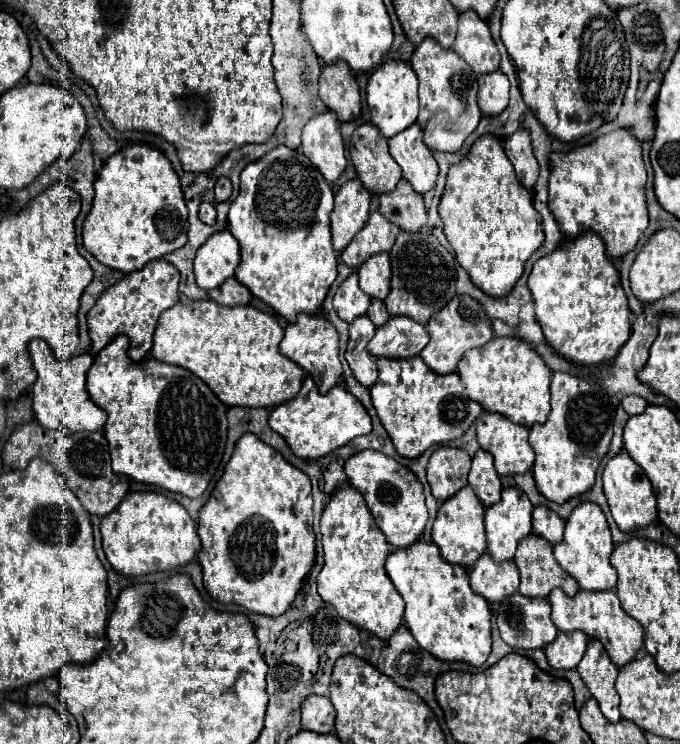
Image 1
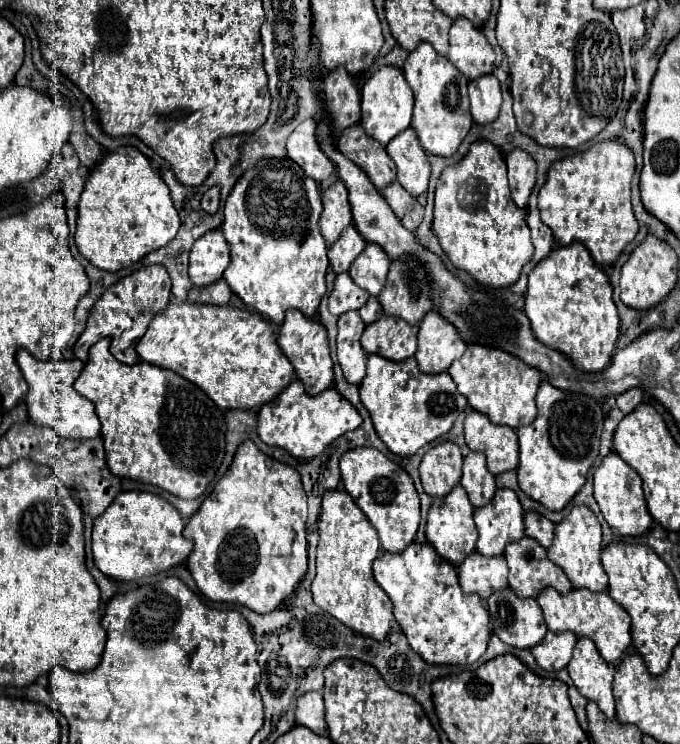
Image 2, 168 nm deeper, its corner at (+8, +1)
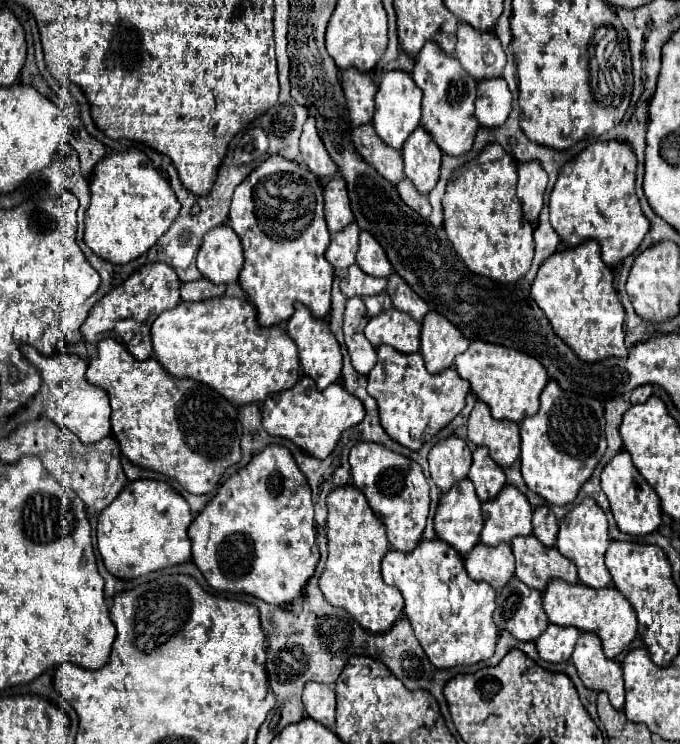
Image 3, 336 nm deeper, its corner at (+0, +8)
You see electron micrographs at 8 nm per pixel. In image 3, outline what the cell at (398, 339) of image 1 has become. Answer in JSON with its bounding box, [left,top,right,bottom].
[365,308,421,354]

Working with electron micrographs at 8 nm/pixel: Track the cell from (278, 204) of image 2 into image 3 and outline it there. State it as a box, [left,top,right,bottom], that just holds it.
[229,156,333,328]

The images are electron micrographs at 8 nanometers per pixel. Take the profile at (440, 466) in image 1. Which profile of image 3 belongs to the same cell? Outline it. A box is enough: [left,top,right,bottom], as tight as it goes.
[429,436,471,492]

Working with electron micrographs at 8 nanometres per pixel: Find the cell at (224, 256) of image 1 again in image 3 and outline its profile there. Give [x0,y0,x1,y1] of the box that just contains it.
[197,224,243,284]

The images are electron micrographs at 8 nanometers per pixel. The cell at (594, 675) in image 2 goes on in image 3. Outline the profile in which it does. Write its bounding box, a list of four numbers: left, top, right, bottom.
[571,632,625,708]

